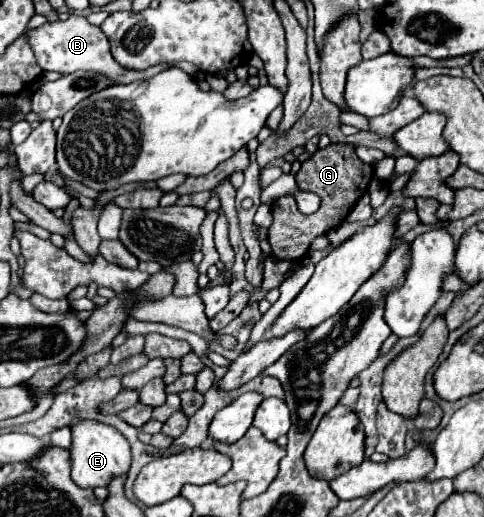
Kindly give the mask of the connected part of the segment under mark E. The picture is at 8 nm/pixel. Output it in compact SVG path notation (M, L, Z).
M76 421L72 425L72 479L78 487L94 489L94 487L108 487L114 477L126 475L132 463L130 445L124 439L120 431L116 431L110 425L104 423L92 423L92 421Z

